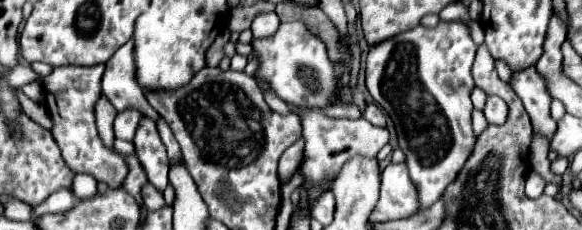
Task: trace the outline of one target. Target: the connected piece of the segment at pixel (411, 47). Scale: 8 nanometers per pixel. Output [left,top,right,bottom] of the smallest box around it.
[365,21,477,211]

